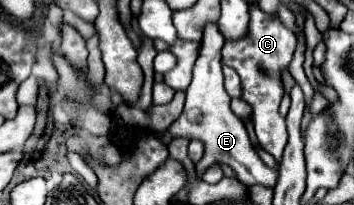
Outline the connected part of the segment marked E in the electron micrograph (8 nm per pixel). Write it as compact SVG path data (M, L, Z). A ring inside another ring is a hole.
M209 23L205 27L203 33L203 47L199 51L199 57L193 65L193 81L187 87L187 99L185 99L185 109L179 115L179 119L169 127L169 131L173 133L173 137L187 137L187 139L199 139L205 143L205 155L203 159L195 165L197 177L202 178L203 171L207 167L211 167L213 163L225 163L231 165L231 169L235 171L237 179L245 185L245 187L253 187L253 185L265 185L265 187L275 187L277 183L277 169L267 167L259 155L255 153L247 129L241 123L241 119L237 115L233 115L229 101L231 97L227 95L225 87L223 87L223 73L221 73L221 47L223 47L225 39L221 37L219 29L215 23Z

